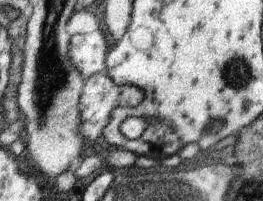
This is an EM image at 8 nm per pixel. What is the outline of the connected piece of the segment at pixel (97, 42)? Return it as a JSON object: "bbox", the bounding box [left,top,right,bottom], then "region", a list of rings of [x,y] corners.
{"bbox":[69,30,109,79],"region":[[[99,30],[83,35],[72,35],[69,40],[69,63],[83,79],[105,69],[105,56],[109,50],[105,37]]]}

